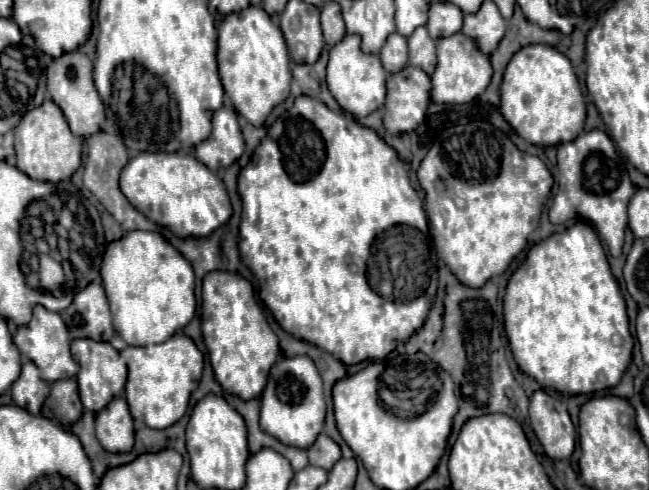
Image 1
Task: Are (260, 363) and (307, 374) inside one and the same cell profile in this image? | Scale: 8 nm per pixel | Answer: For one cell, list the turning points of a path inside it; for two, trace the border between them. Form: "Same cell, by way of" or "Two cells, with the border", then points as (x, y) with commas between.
Two cells, with the border (259, 397), (262, 395), (262, 392), (266, 387), (266, 382), (269, 376), (270, 368), (273, 367), (273, 365), (279, 360), (279, 357), (282, 354)

